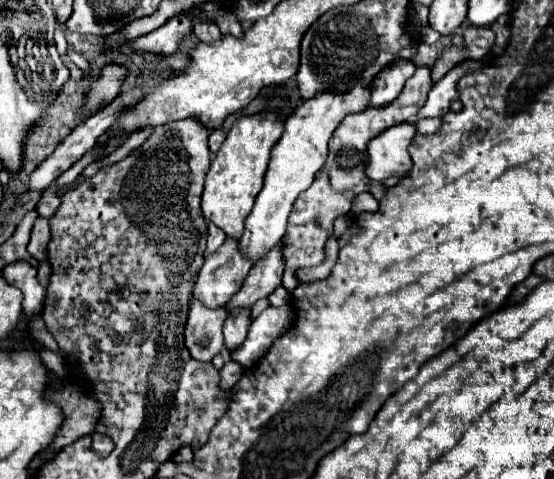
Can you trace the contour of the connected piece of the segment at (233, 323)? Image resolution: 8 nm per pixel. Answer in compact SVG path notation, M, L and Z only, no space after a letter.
M251 309L249 311L233 311L233 315L227 317L223 335L225 335L225 345L229 351L239 347L245 341L249 325L251 325Z

